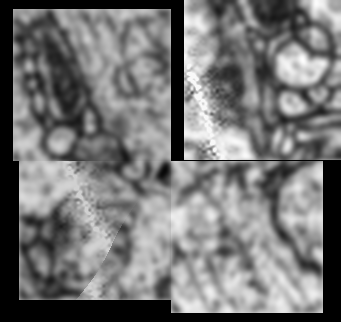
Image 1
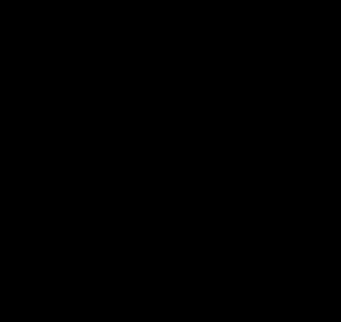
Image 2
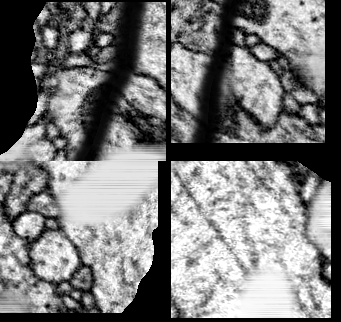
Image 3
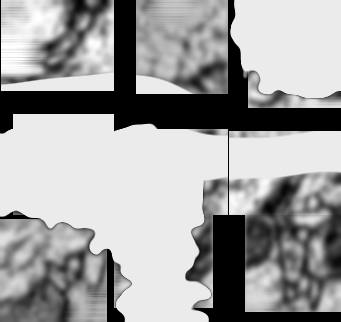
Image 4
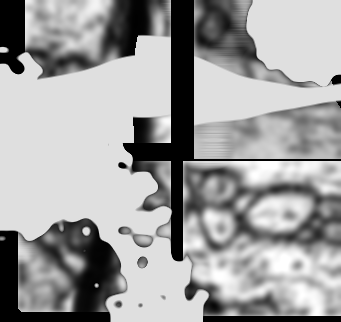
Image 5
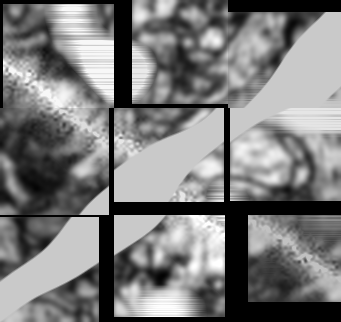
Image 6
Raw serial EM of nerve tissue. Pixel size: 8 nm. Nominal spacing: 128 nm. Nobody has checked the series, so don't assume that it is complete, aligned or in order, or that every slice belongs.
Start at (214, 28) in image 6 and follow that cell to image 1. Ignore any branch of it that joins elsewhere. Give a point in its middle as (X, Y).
(319, 93)

